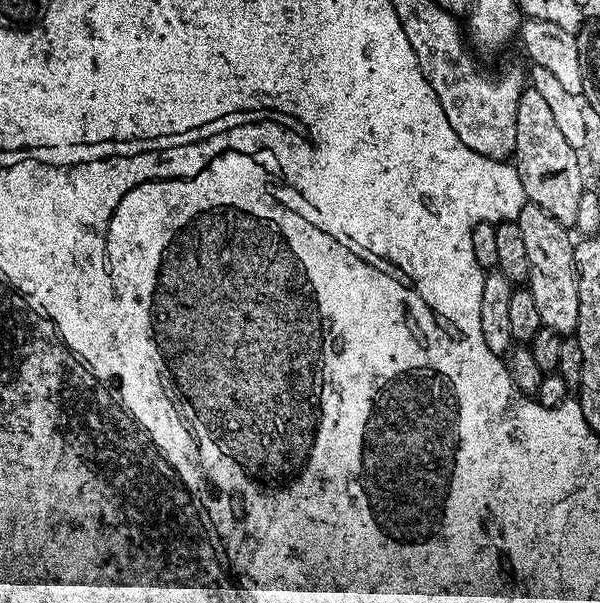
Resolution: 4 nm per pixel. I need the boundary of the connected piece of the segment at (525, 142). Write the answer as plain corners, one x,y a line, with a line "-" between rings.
523,88
516,106
516,150
512,163
520,174
520,182
524,182
527,201
540,206
540,210
548,210
556,222
567,226
578,223
580,194
584,190
578,156
579,149
568,146
564,134
556,127
548,101
536,89

